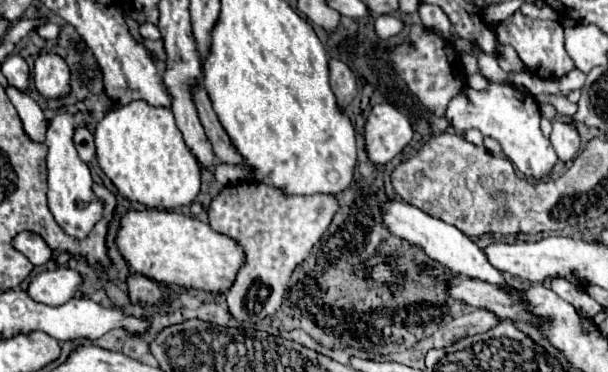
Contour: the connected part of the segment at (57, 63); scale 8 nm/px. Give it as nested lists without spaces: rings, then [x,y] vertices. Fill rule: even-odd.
[[[40,53],[34,63],[34,85],[44,97],[60,97],[70,91],[70,69],[56,53]]]

